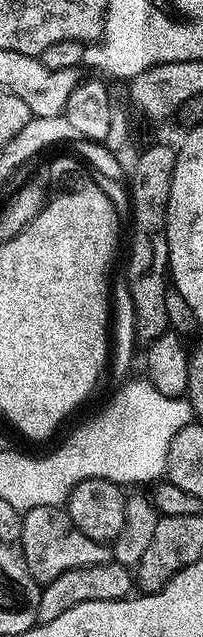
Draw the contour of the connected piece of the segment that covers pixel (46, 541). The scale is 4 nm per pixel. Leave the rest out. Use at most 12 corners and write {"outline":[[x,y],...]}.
{"outline":[[65,507],[22,516],[28,574],[39,586],[109,564],[109,543],[88,538]]}

